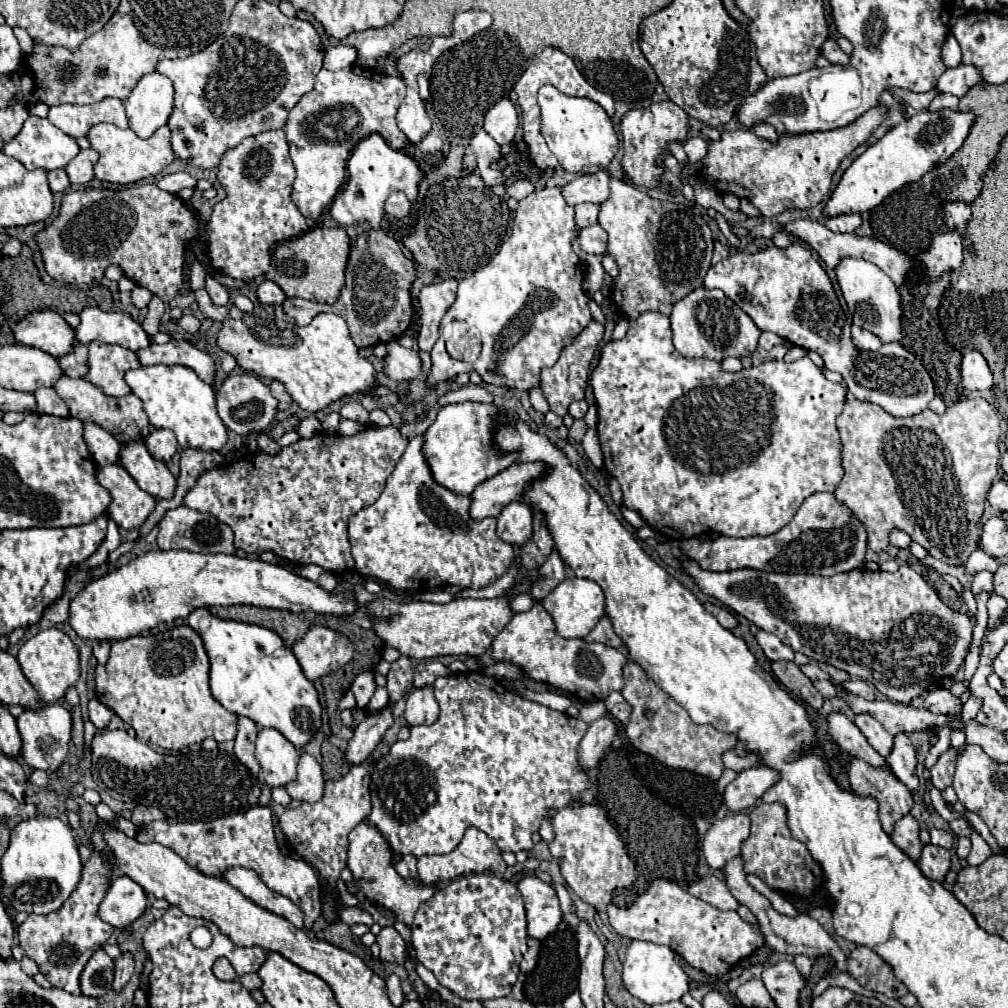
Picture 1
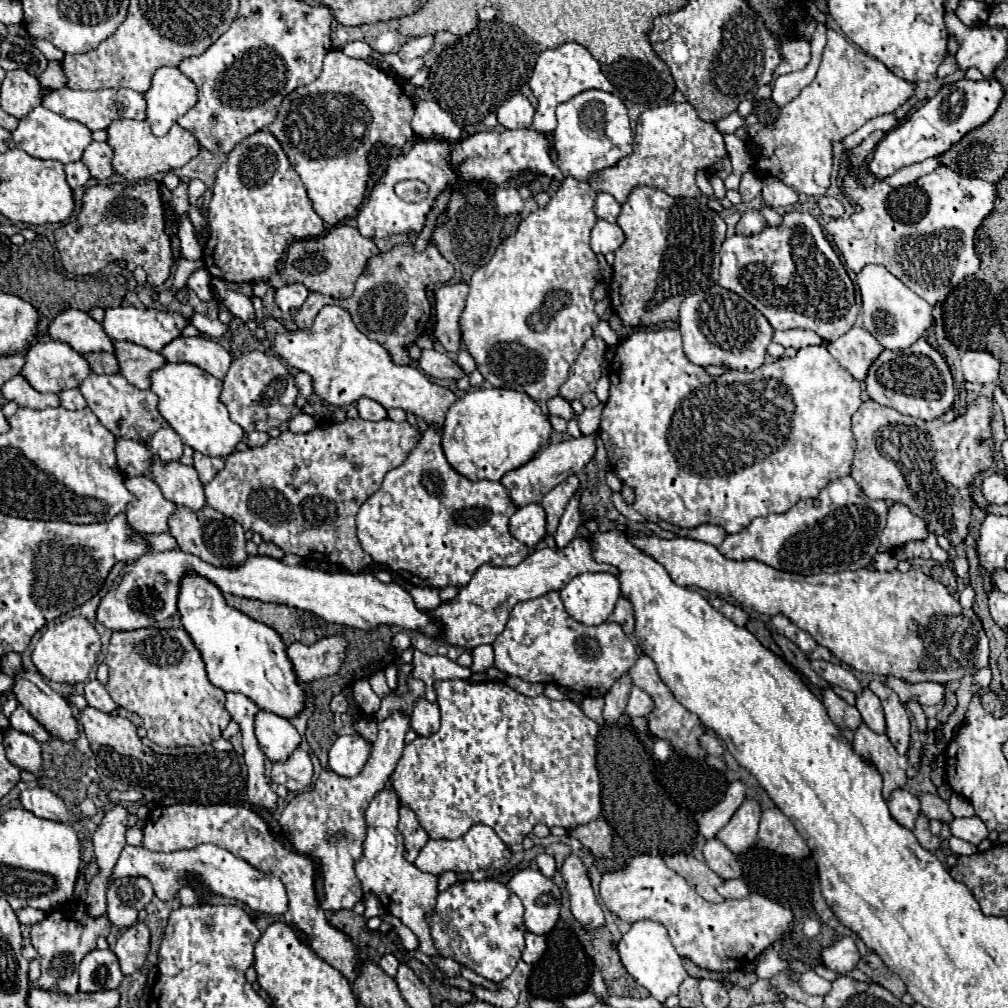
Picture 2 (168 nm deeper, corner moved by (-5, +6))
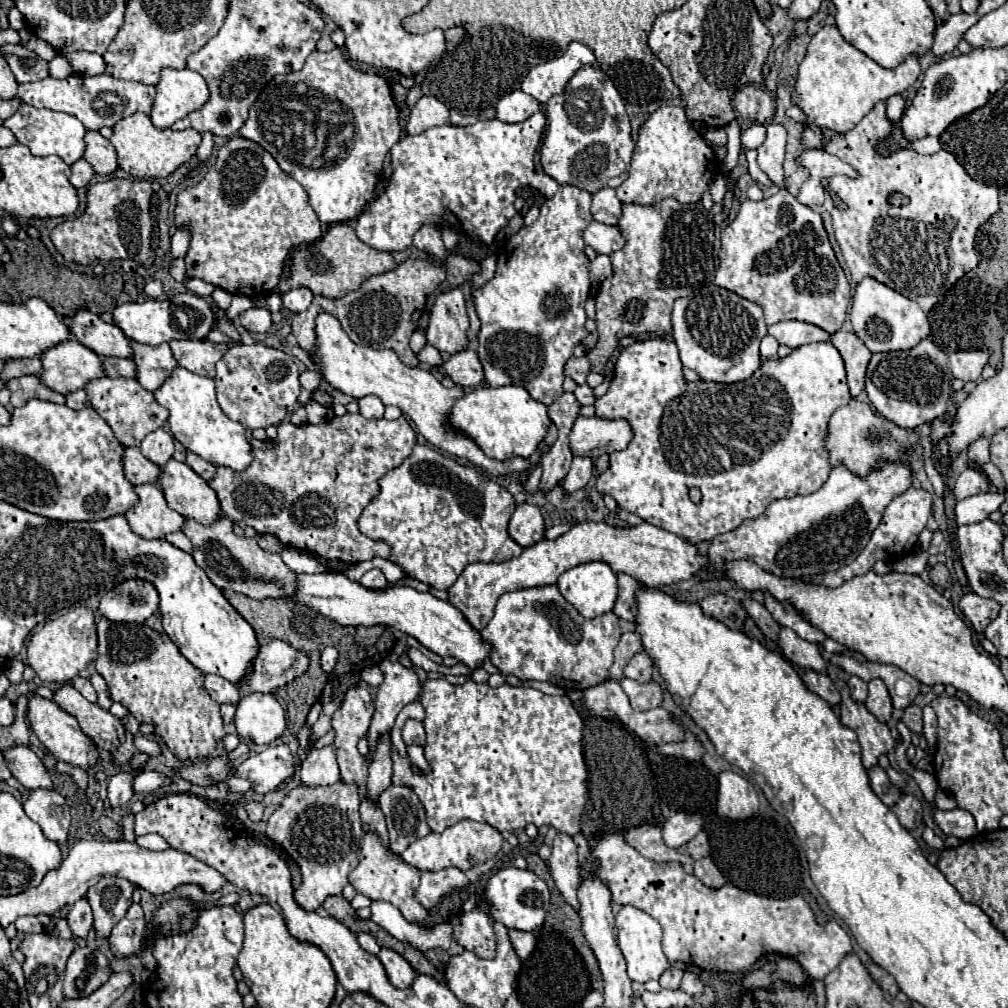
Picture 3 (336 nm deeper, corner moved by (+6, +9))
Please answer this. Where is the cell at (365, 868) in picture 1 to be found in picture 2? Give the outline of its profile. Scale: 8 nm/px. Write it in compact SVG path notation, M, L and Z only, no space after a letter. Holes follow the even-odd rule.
M382 790L376 794L376 798L370 802L366 810L366 840L364 840L364 852L362 858L356 862L356 876L362 882L364 892L372 892L378 896L382 906L396 918L402 920L404 926L408 926L418 936L418 950L436 956L436 948L432 944L432 936L428 932L426 912L432 910L432 904L438 896L438 876L420 872L414 864L406 862L404 858L404 842L402 834L398 832L398 800L392 796L392 792Z

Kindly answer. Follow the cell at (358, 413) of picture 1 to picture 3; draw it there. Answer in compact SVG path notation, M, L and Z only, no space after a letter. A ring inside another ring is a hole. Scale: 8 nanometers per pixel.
M367 395L363 399L359 399L359 413L367 419L381 419L385 411L385 405L381 403L379 397L375 395Z

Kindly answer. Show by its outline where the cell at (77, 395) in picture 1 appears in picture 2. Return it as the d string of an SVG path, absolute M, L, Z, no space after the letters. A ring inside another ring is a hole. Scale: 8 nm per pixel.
M90 374L78 388L86 398L88 408L114 436L124 436L148 446L152 436L164 426L164 418L156 408L156 394L152 390L132 388L120 374Z

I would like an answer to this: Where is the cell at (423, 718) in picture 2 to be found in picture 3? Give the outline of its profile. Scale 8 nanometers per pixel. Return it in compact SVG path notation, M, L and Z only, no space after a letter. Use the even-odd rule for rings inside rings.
M407 719L405 725L403 725L403 741L405 741L405 745L419 745L419 747L423 747L425 745L423 723L415 721L415 719Z

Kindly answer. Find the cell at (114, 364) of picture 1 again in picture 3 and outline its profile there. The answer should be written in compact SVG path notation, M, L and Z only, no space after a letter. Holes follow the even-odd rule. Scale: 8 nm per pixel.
M135 341L133 351L133 361L137 363L137 381L149 391L157 391L177 367L177 361L167 343L151 347Z

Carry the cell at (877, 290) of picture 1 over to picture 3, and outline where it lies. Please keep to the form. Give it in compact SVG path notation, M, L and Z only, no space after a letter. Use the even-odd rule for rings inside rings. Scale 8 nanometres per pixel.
M865 277L857 285L849 317L855 335L867 345L871 353L913 349L921 339L929 335L929 319L923 309L915 301L889 289L887 285L881 285L879 281L873 281L871 277Z

